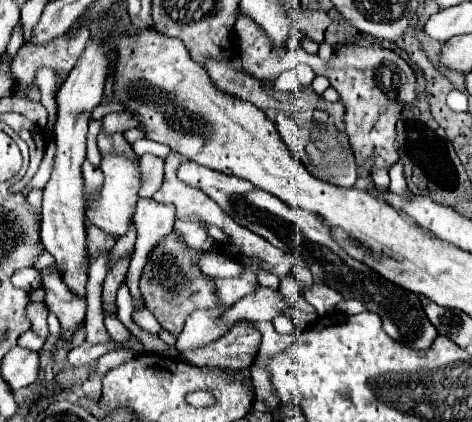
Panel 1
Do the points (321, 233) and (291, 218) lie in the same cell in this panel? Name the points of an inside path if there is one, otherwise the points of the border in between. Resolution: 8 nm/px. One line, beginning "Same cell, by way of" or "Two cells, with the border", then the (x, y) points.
Same cell, by way of (306, 228), (292, 217)

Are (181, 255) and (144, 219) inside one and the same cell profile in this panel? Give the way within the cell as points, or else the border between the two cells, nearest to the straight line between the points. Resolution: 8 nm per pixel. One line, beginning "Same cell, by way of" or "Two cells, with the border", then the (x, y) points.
Two cells, with the border (143, 301), (139, 282), (140, 275), (142, 275), (142, 271), (147, 265), (153, 250), (174, 231)

